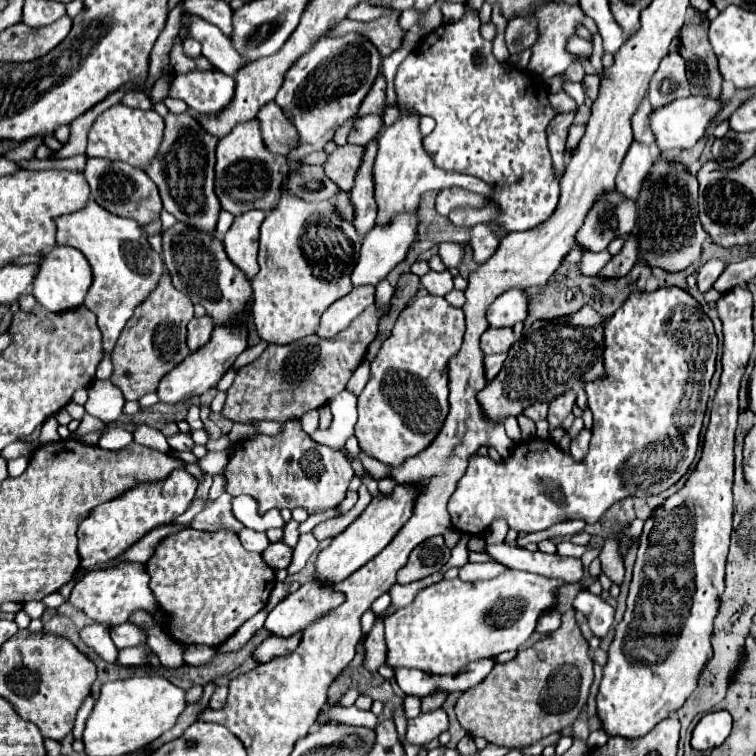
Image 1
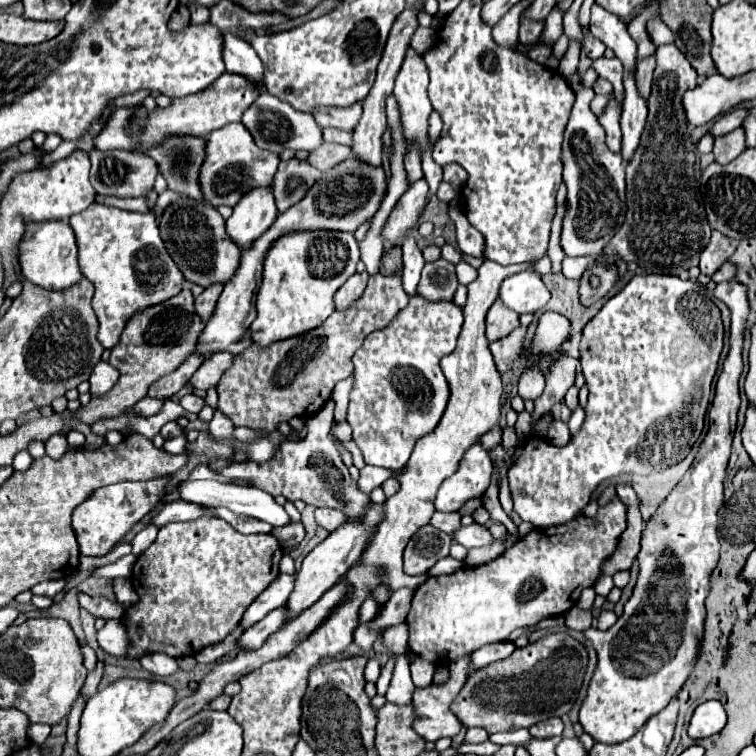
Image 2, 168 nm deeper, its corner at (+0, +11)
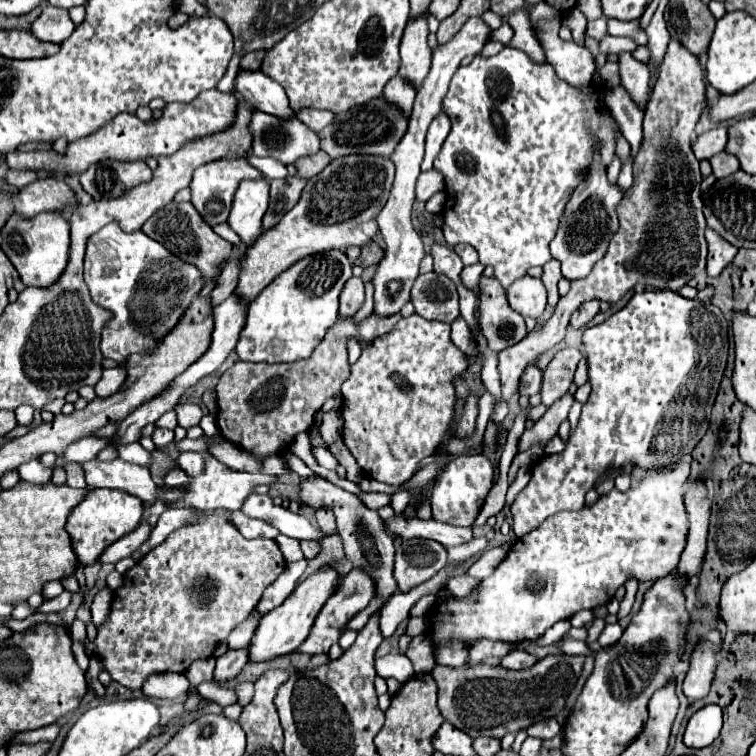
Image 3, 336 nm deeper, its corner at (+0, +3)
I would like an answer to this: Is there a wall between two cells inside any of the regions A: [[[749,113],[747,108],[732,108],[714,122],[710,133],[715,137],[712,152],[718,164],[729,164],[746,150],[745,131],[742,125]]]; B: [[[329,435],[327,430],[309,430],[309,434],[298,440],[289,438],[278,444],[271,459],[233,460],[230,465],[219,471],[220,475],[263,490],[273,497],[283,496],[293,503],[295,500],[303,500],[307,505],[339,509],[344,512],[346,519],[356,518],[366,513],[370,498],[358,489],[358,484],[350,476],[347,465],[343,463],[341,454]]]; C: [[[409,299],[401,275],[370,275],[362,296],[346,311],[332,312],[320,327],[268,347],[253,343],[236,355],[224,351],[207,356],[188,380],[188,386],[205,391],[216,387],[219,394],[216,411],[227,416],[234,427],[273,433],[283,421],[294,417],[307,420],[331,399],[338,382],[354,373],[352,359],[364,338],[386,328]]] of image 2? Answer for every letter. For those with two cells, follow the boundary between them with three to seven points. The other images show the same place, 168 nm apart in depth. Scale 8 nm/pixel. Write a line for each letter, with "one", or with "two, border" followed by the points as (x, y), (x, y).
A: two, border (741, 127), (736, 127), (725, 134), (715, 137)
B: one
C: two, border (236, 355), (218, 379), (216, 386)

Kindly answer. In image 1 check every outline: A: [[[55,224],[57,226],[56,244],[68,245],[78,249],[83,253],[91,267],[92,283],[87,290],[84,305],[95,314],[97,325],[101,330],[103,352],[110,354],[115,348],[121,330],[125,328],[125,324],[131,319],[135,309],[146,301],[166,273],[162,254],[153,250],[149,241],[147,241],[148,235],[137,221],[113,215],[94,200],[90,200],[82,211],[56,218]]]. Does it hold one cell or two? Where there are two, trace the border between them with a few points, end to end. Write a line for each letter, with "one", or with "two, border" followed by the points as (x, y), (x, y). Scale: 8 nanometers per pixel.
A: one

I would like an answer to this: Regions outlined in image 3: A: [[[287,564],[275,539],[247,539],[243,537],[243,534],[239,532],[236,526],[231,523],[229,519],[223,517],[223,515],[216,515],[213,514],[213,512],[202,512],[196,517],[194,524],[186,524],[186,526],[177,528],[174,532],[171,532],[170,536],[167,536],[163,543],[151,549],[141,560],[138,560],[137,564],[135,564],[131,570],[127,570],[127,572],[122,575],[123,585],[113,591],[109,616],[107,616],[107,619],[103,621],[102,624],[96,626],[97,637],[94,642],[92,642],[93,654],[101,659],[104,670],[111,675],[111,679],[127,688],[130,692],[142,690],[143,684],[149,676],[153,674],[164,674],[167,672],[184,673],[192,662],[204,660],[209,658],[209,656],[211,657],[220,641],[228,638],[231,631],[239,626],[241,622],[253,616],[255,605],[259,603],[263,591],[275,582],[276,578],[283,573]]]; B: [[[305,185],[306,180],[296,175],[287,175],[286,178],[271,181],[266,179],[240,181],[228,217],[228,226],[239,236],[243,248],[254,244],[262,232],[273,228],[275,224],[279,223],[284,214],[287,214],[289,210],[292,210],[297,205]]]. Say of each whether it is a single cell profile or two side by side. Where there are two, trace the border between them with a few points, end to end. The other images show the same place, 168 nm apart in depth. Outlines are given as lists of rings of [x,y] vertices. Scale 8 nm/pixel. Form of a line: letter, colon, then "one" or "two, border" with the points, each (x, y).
A: one
B: two, border (270, 181), (268, 204), (261, 218), (262, 231)

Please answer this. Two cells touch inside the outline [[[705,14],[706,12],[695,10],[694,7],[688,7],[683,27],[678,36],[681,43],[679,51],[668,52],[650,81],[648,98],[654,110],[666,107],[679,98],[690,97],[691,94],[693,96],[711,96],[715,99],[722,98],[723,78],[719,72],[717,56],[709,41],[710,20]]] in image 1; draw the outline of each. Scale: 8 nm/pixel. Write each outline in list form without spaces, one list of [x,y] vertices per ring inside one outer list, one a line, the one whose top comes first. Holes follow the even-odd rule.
[[[689,6],[683,27],[679,33],[680,39],[679,54],[682,55],[684,63],[686,63],[687,80],[690,83],[690,93],[693,96],[711,96],[715,99],[722,98],[722,82],[723,78],[718,68],[718,59],[712,49],[709,41],[708,33],[710,20],[705,15],[706,12],[695,10]]]
[[[668,52],[651,78],[648,98],[652,108],[658,110],[679,98],[690,97],[686,63],[679,52]]]

